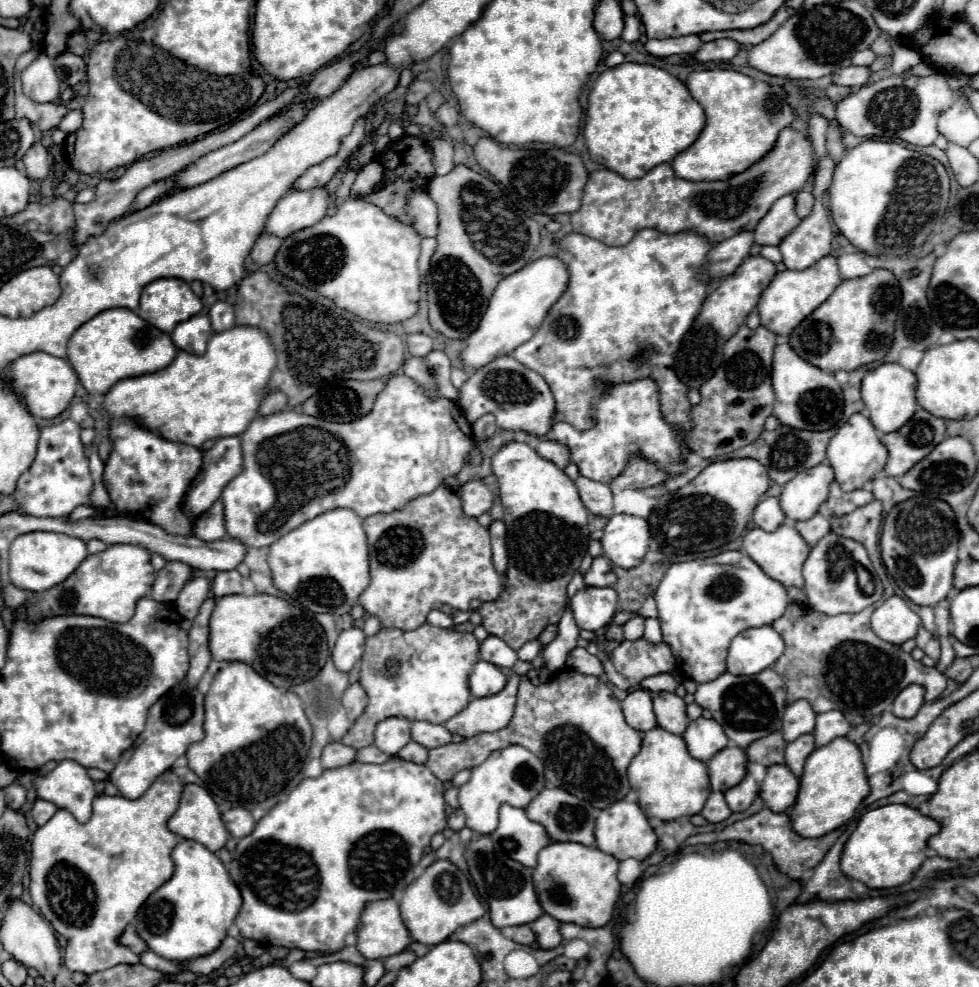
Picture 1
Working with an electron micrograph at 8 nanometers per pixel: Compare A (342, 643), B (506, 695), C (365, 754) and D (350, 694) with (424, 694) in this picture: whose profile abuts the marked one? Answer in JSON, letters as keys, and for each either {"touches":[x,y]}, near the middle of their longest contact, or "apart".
{"A":{"touches":[364,647]},"B":{"touches":[459,712]},"C":{"touches":[364,745]},"D":{"touches":[366,703]}}

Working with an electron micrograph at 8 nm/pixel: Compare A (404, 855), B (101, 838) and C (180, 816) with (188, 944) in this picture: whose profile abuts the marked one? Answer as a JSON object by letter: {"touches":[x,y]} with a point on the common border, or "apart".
{"A":{"touches":[237,889]},"B":{"touches":[162,883]},"C":{"touches":[199,843]}}

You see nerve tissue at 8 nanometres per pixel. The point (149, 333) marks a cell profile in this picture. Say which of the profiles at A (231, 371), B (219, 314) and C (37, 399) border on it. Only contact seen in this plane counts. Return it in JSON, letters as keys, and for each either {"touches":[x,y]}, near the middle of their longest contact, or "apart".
{"A":{"touches":[142,375]},"B":"apart","C":{"touches":[74,370]}}

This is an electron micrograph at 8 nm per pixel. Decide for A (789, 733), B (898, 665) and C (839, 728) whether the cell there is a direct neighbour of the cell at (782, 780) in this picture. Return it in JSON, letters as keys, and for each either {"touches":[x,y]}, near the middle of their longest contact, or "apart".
{"A":"apart","B":"apart","C":"apart"}

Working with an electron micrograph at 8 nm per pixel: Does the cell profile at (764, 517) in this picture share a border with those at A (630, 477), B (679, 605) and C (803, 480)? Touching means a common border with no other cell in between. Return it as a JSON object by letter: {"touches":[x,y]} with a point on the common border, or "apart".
{"A":"apart","B":"apart","C":{"touches":[782,509]}}

